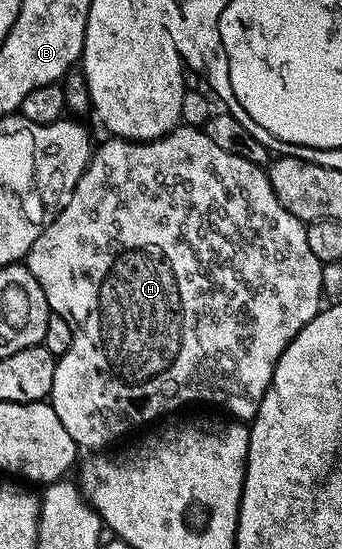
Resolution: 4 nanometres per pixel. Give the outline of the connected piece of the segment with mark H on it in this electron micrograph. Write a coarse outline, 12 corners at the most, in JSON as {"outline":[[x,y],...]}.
{"outline":[[106,138],[26,269],[82,450],[253,422],[324,304],[267,169]]}

